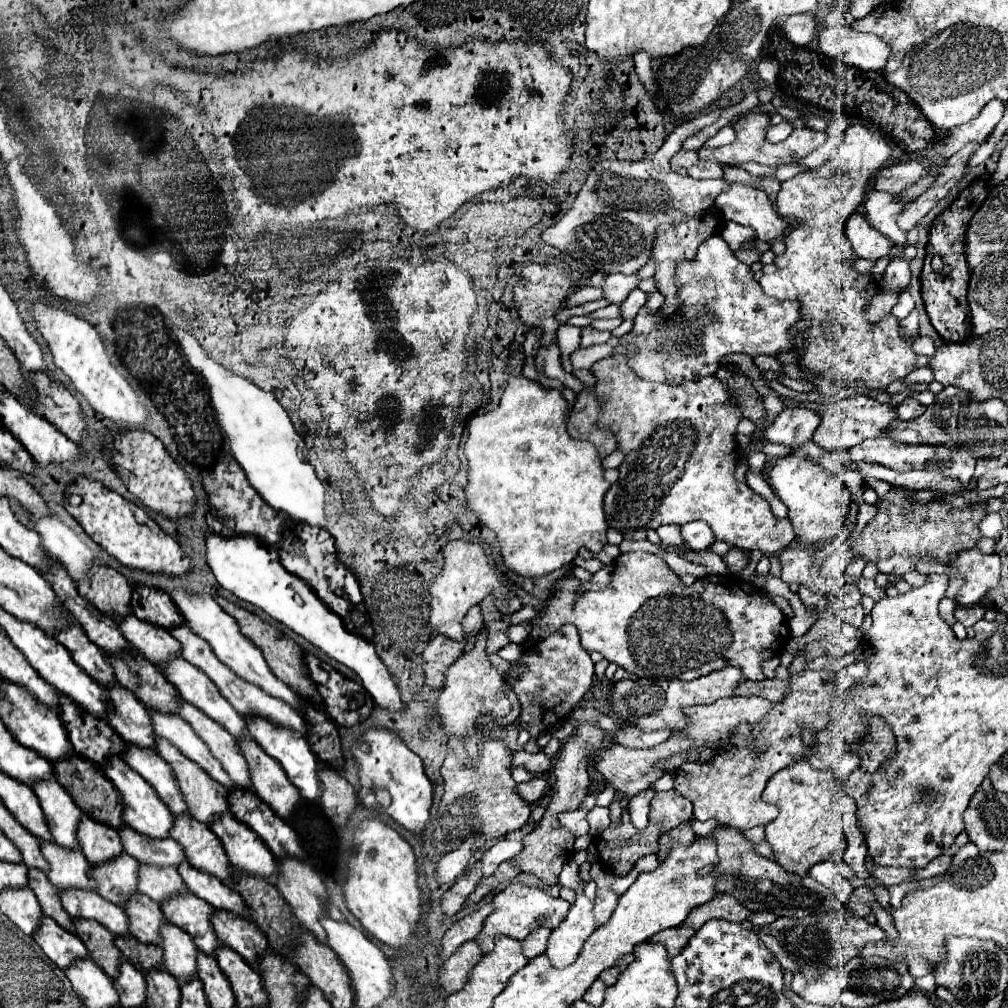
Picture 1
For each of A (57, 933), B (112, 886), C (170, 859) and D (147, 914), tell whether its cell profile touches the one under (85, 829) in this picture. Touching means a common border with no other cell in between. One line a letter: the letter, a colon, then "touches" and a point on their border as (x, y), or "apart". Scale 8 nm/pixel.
A: apart
B: touches (108, 860)
C: touches (120, 840)
D: apart

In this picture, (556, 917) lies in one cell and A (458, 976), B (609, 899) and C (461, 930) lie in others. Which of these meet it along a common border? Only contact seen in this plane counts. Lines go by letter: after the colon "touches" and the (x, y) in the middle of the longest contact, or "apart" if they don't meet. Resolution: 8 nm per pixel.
A: touches (479, 946)
B: apart
C: touches (484, 921)

